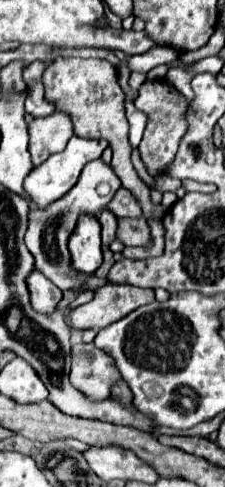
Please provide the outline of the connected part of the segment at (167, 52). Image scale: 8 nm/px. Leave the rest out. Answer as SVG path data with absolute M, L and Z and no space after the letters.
M154 47L141 55L129 56L127 65L131 72L148 73L156 66L171 63L178 57L178 53L171 47Z

